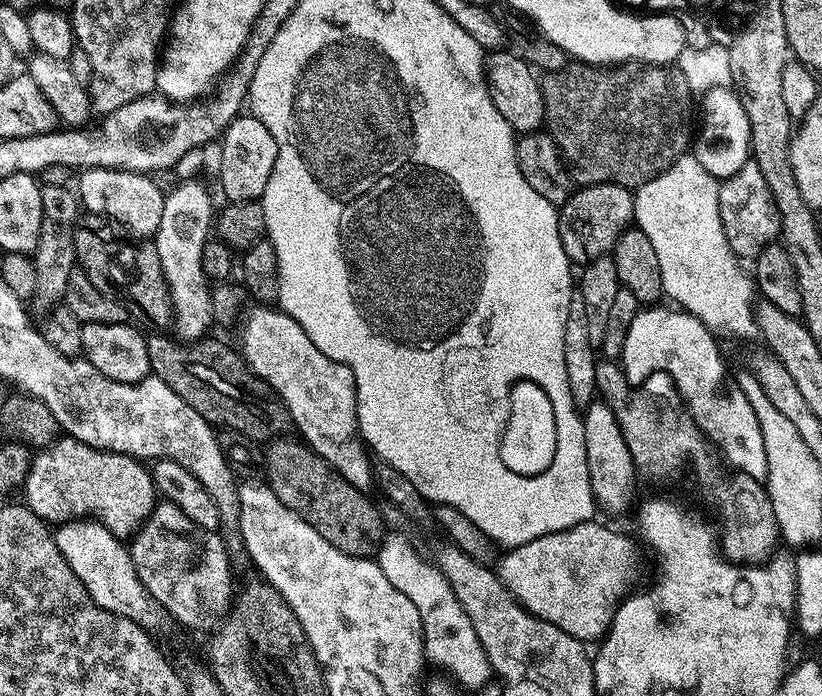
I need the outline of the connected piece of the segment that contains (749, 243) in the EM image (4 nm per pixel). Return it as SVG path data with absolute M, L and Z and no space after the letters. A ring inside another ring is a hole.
M748 159L730 178L719 181L718 214L722 218L722 230L730 250L737 258L756 257L767 244L773 243L780 234L780 215L772 202L772 195L758 170L755 160Z

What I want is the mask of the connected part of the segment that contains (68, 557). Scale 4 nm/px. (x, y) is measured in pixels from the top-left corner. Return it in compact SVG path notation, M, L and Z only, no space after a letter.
M91 518L70 520L55 529L56 545L74 574L86 586L90 598L99 608L105 608L116 616L125 616L145 630L156 622L158 605L136 577L134 564L125 541L115 536L106 526Z

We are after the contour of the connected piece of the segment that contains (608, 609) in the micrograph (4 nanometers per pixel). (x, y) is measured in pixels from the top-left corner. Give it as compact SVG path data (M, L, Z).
M591 520L576 524L564 532L543 535L533 542L507 549L498 564L495 563L494 566L499 582L532 616L558 626L560 630L585 644L590 644L592 640L596 642L603 639L608 632L617 606L629 591L628 578L632 562L632 546L629 540L597 522Z

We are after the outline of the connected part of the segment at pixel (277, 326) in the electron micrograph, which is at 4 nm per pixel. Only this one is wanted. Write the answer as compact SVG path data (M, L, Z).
M256 306L256 309L245 318L244 325L240 328L240 346L238 346L238 352L253 377L263 380L265 385L274 393L275 399L284 405L284 410L288 414L289 421L293 425L296 423L297 430L301 432L299 435L302 437L303 443L313 448L335 472L342 478L346 478L346 482L350 482L354 487L361 490L368 490L368 487L371 489L374 484L374 464L373 461L368 461L368 456L370 457L369 449L358 435L356 426L356 383L354 382L352 371L346 365L326 358L326 354L322 354L322 350L318 350L318 346L314 346L314 342L310 342L310 338L306 338L306 330L302 330L302 326L298 326L298 322L294 322L294 318L290 318L283 310L276 306Z

